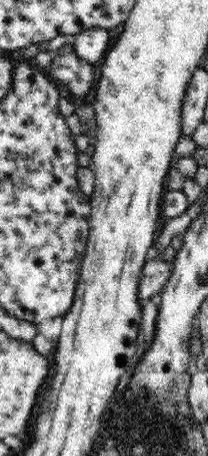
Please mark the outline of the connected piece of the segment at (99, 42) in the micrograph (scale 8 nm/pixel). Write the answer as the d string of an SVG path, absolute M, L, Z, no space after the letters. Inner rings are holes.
M89 28L75 35L73 48L83 60L95 64L105 56L106 50L110 49L111 31L105 28Z

